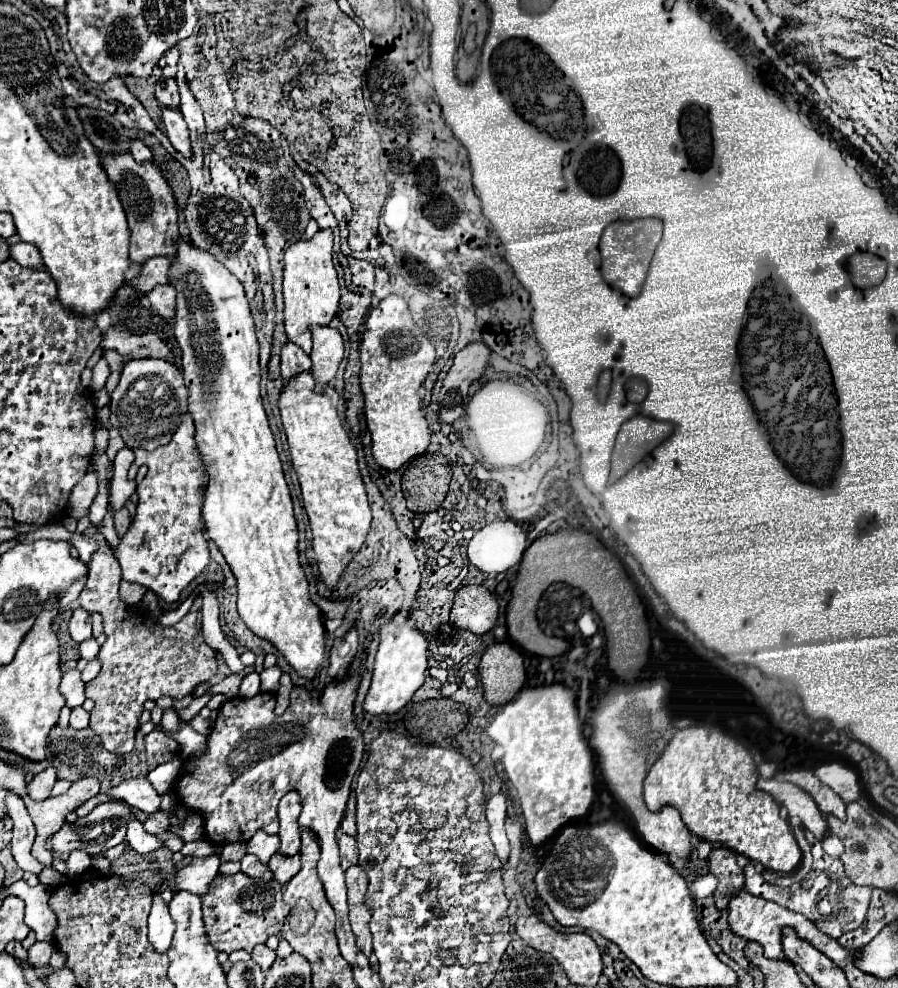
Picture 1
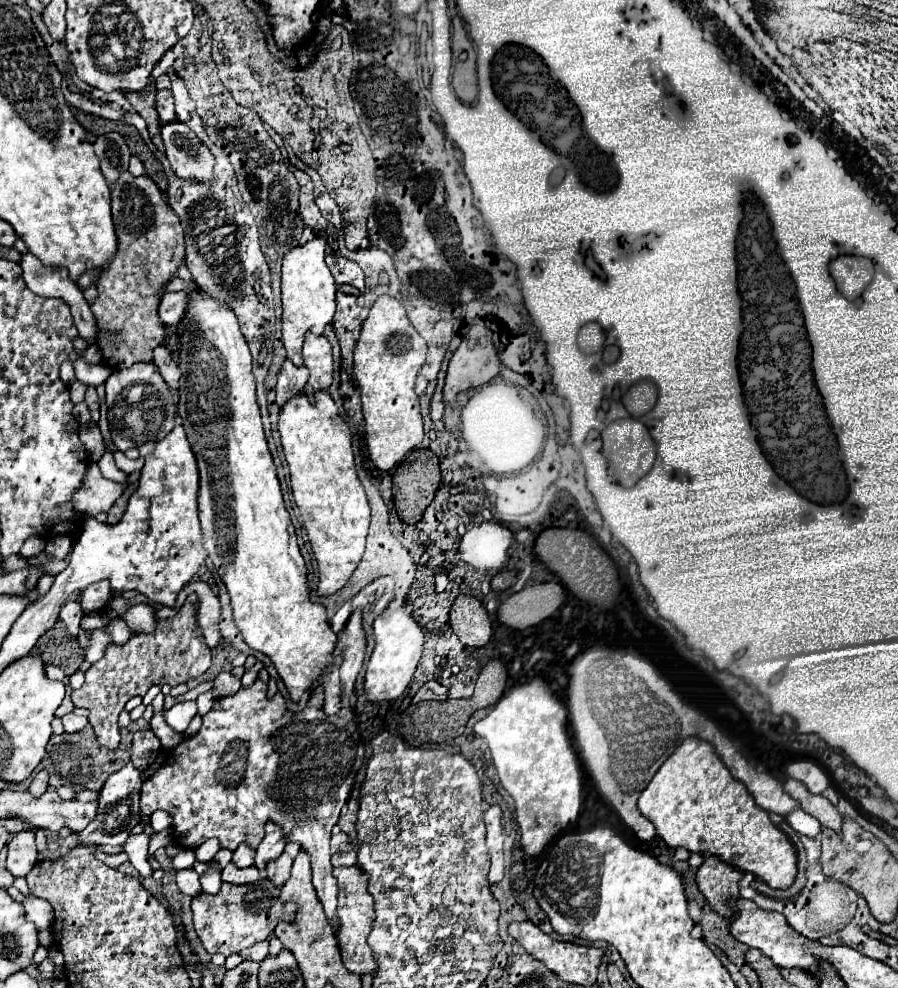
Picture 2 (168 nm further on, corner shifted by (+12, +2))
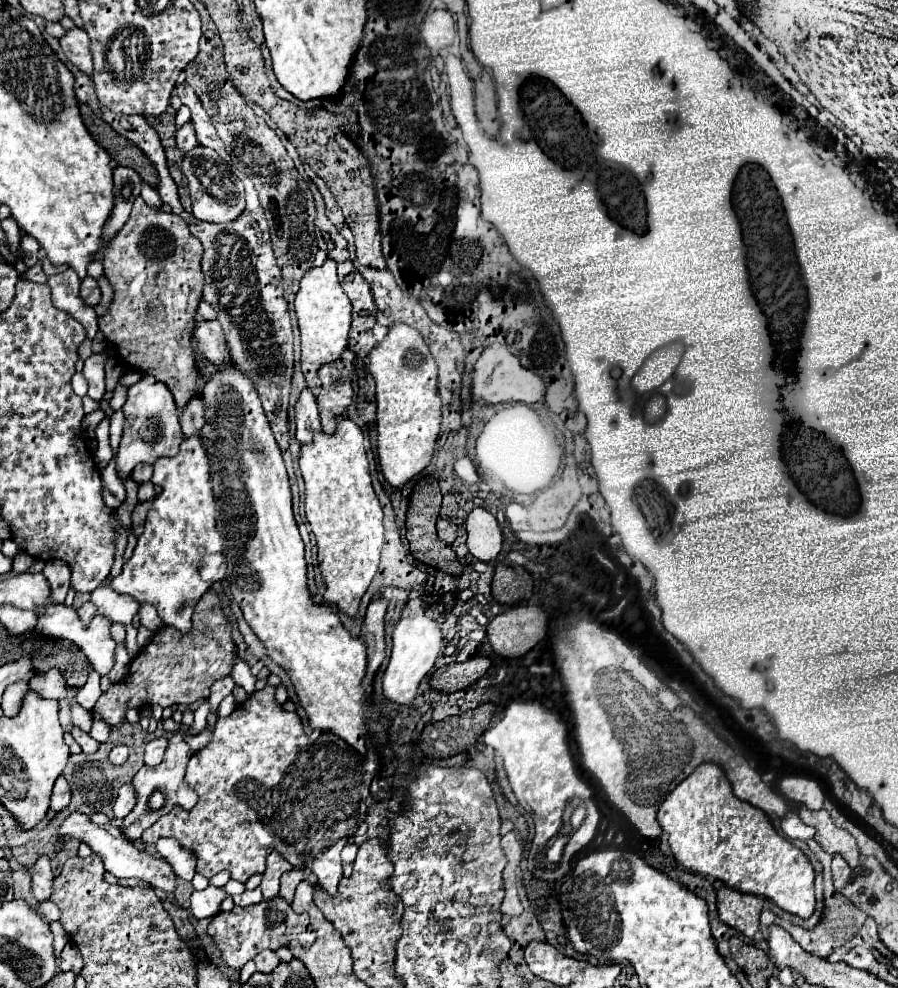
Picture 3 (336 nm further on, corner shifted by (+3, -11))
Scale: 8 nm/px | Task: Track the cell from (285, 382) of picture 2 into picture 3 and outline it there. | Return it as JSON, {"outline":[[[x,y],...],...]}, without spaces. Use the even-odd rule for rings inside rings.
{"outline":[[[304,389],[296,405],[296,439],[304,445],[314,439],[314,433],[322,431],[316,397],[310,389]]]}

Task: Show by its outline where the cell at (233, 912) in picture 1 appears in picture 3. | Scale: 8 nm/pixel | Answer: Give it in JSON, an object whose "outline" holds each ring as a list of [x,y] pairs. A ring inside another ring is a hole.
{"outline":[[[274,897],[270,901],[264,899],[248,907],[234,905],[232,911],[218,913],[216,917],[212,917],[208,925],[208,935],[216,941],[216,947],[220,949],[224,963],[232,969],[242,969],[242,965],[254,959],[256,953],[262,949],[276,951],[278,947],[288,945],[292,939],[298,939],[304,943],[304,947],[308,947],[312,939],[312,929],[310,929],[310,919],[306,913],[298,915],[282,897]]]}

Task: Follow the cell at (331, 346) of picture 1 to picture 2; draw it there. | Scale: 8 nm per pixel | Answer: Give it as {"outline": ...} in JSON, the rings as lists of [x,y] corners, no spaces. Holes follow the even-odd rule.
{"outline":[[[305,336],[303,344],[303,362],[309,368],[309,380],[305,384],[305,394],[311,398],[317,390],[327,390],[333,378],[333,358],[331,358],[331,344],[321,336]]]}

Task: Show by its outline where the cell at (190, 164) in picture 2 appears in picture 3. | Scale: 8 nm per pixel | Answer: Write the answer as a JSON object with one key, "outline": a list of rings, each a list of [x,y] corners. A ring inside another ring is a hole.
{"outline":[[[196,147],[190,153],[186,153],[182,161],[182,173],[188,179],[190,187],[190,199],[194,207],[194,217],[198,221],[208,221],[208,223],[232,223],[236,221],[242,211],[246,209],[246,199],[244,199],[244,183],[232,173],[232,169],[218,157],[214,149],[208,147]]]}

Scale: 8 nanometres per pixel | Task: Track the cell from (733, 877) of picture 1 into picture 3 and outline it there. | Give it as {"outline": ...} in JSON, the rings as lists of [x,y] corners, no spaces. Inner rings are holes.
{"outline":[[[722,887],[718,891],[720,919],[746,937],[754,937],[756,931],[760,931],[762,905],[764,899],[756,895],[746,895],[730,887]]]}

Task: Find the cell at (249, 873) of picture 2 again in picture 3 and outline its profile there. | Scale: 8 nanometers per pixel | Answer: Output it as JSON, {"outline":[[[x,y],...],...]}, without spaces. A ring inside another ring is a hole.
{"outline":[[[254,889],[254,891],[244,891],[242,895],[234,895],[232,899],[236,905],[254,905],[254,903],[262,901],[262,893],[260,893],[260,889]]]}

